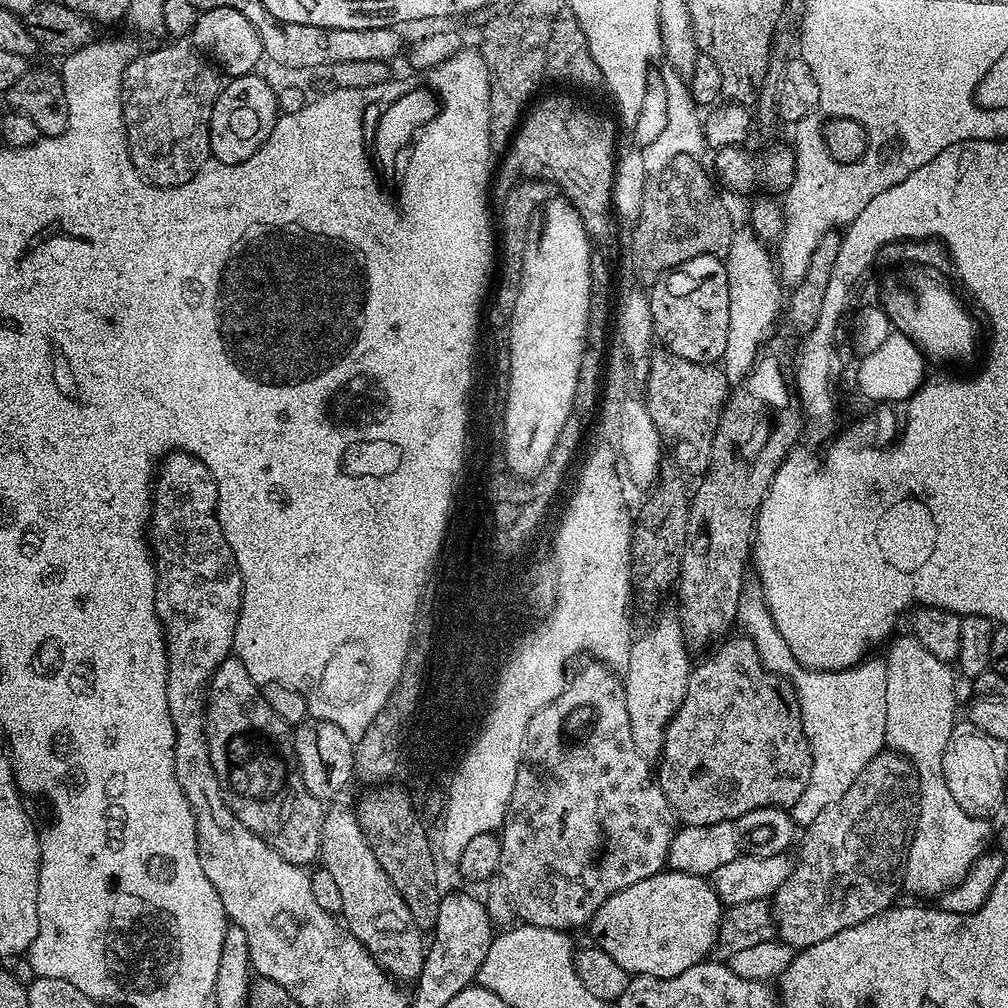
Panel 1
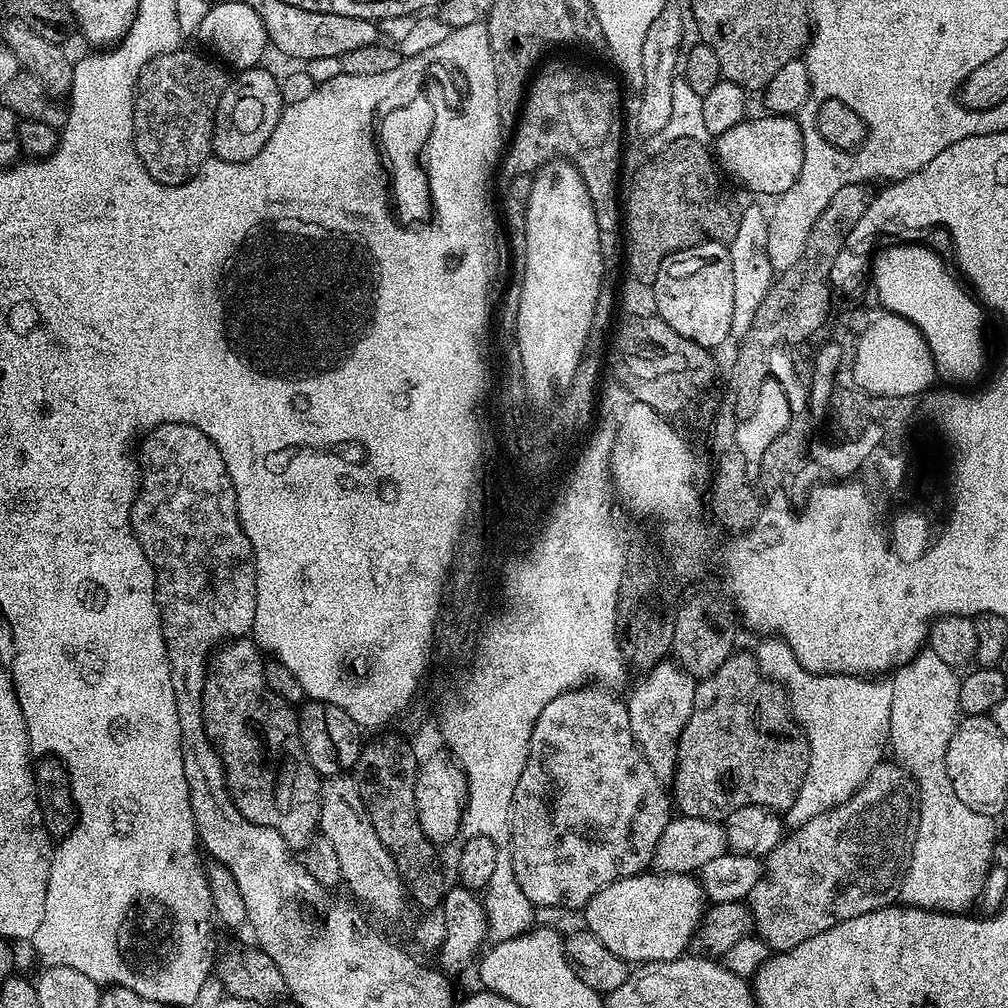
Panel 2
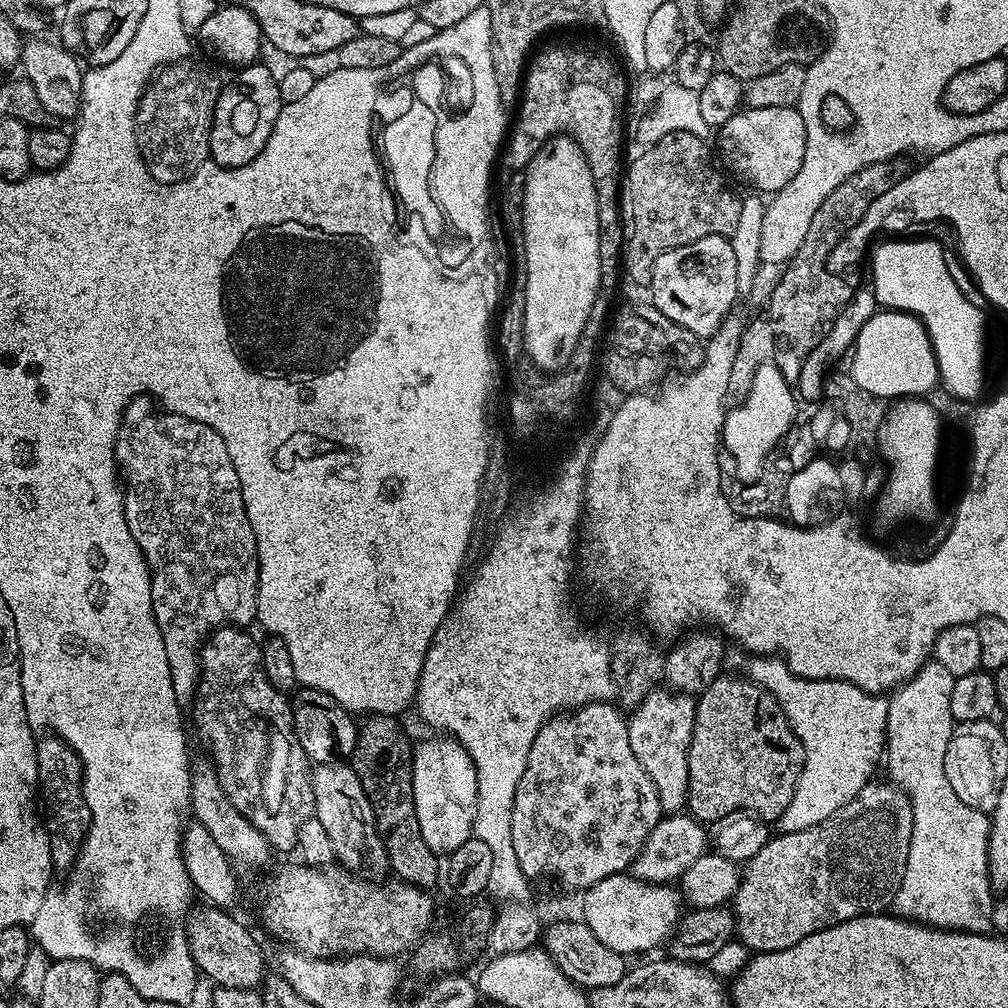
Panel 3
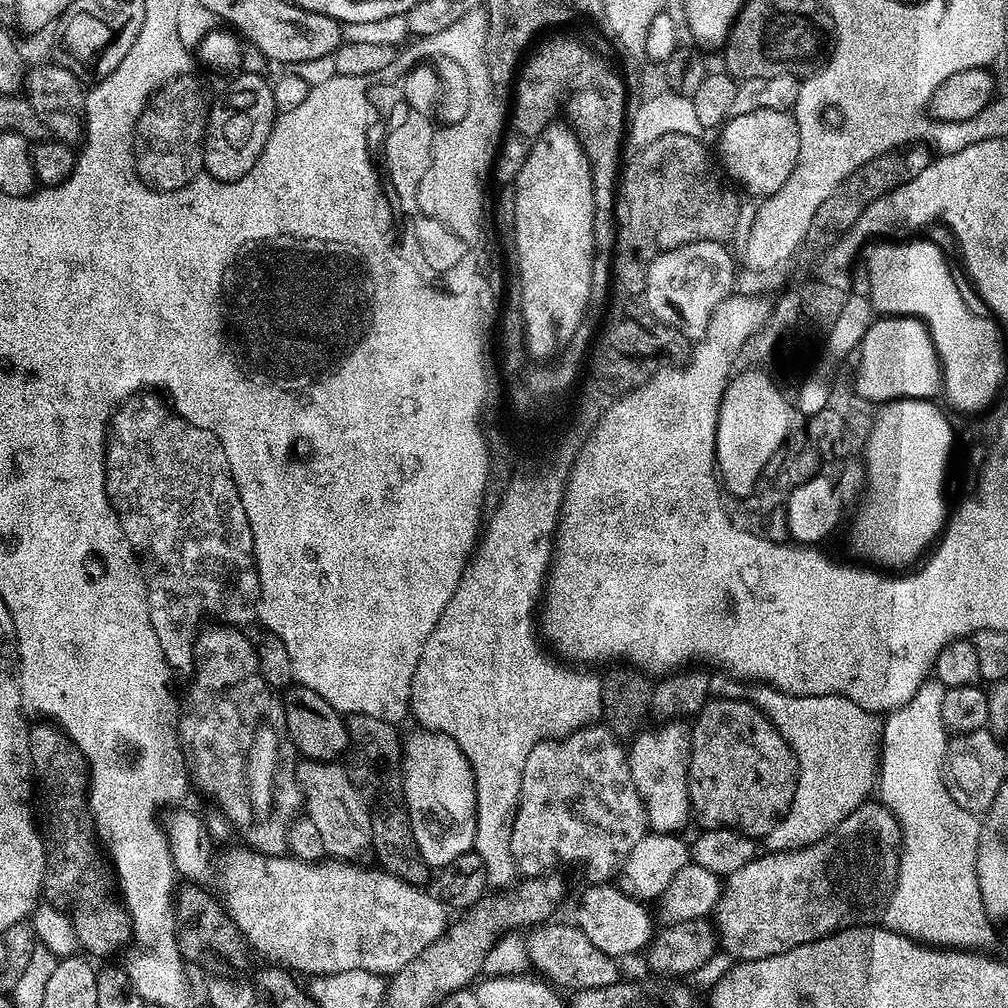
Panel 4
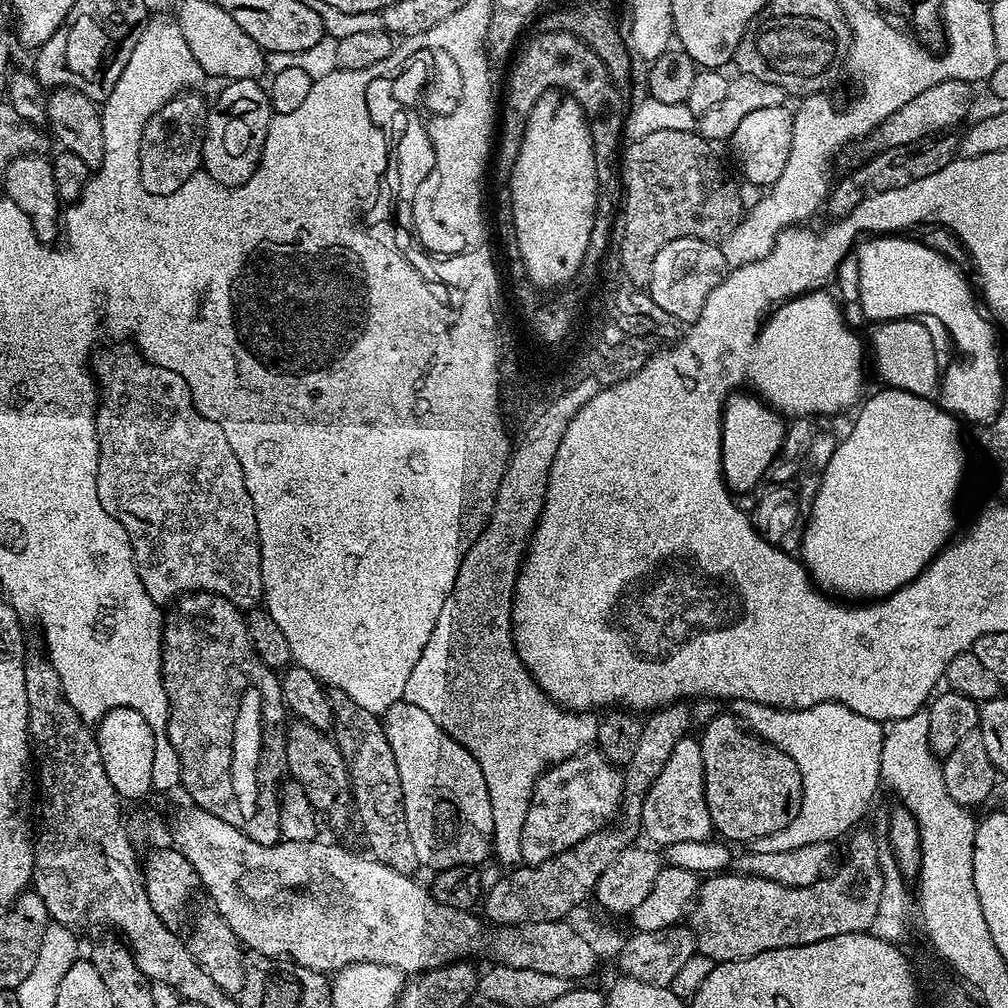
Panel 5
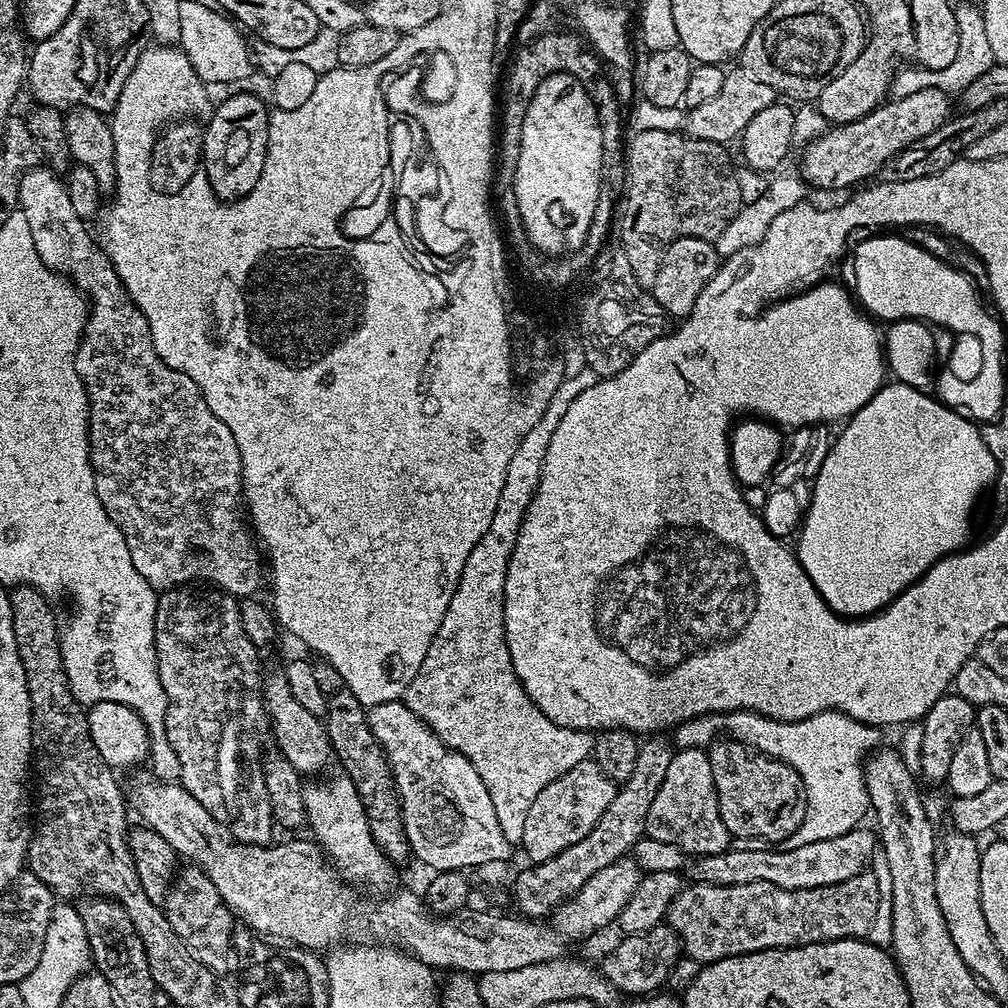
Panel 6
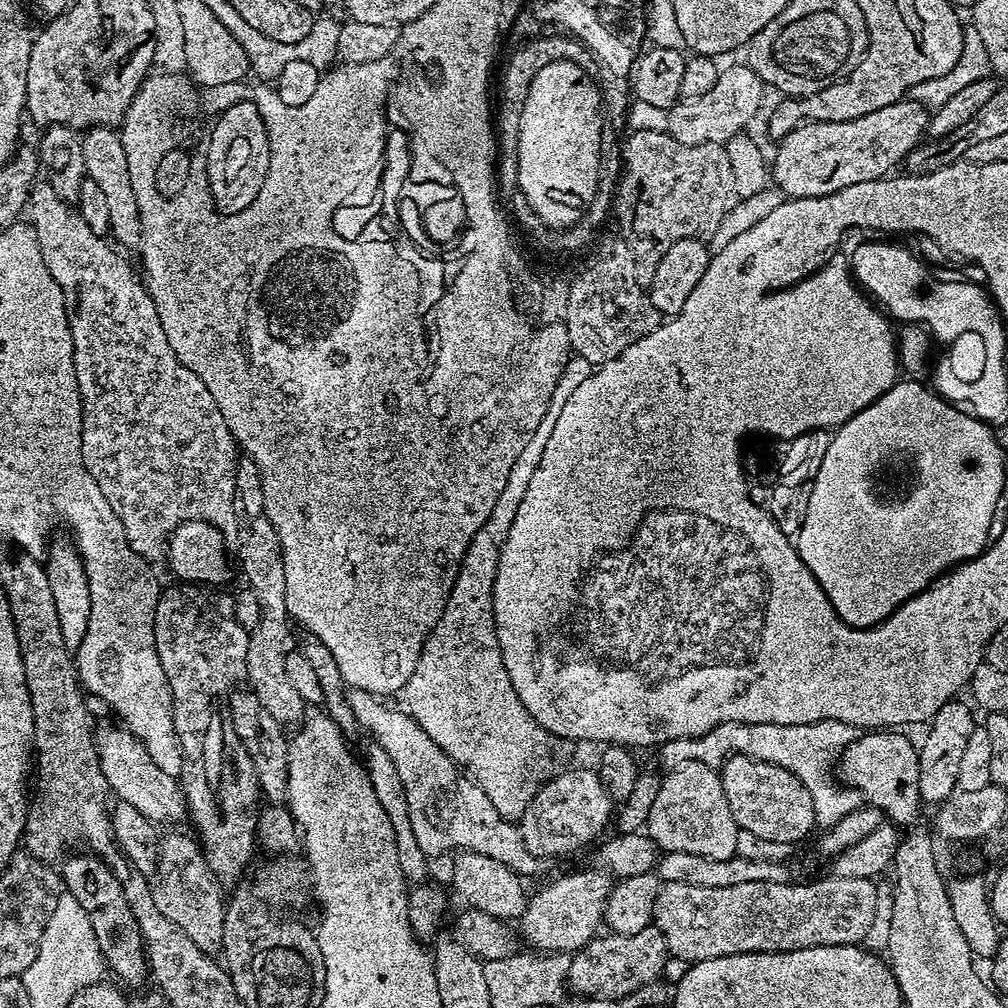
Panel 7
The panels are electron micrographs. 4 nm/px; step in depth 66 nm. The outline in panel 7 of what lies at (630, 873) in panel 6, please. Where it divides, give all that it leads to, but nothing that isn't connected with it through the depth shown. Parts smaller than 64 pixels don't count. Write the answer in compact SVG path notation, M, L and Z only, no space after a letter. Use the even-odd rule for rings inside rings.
M588 868L586 872L572 872L528 898L528 908L520 915L518 932L529 949L541 953L566 952L575 954L601 931L600 920L605 919L608 895L612 892L613 877Z

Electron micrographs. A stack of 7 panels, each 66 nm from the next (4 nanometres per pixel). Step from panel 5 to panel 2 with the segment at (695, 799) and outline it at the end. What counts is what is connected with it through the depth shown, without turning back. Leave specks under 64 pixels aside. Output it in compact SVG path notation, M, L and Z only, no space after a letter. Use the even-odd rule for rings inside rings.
M672 662L653 664L647 671L648 673L641 678L640 685L633 690L632 697L627 697L626 700L630 714L630 730L637 748L644 755L644 761L650 766L650 770L656 773L661 781L667 782L667 780L671 781L676 775L678 745L684 735L686 722L690 718L690 710L694 708L694 694L696 693L697 683L682 668Z

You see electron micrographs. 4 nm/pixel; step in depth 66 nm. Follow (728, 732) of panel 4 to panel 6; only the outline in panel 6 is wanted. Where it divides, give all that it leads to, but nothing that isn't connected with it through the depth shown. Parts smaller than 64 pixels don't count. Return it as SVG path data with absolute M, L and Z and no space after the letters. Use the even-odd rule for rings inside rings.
M731 738L717 740L707 754L710 770L714 770L718 810L729 837L783 842L802 826L806 814L804 783L791 766Z

